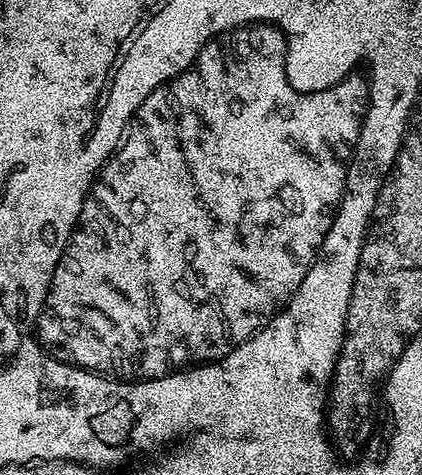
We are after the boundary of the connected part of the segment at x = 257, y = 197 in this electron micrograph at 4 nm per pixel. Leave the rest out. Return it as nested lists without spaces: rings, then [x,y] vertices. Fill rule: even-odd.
[[[246,24],[244,28],[235,28],[231,32],[223,32],[215,39],[206,42],[203,50],[197,55],[197,61],[186,72],[179,73],[174,80],[169,81],[167,84],[161,84],[141,103],[139,110],[129,121],[124,137],[121,143],[117,145],[117,151],[109,157],[109,161],[99,173],[99,179],[89,189],[89,194],[85,197],[81,213],[77,219],[77,227],[69,236],[69,244],[65,248],[65,253],[61,255],[61,263],[55,266],[55,274],[49,283],[49,294],[45,298],[45,305],[41,307],[41,312],[37,316],[35,325],[37,343],[54,360],[60,360],[62,364],[71,364],[75,368],[86,368],[89,372],[108,376],[117,382],[136,382],[164,378],[174,370],[181,370],[186,366],[200,366],[222,360],[224,356],[234,352],[239,344],[242,344],[245,340],[250,340],[255,333],[260,332],[299,290],[303,278],[307,278],[307,270],[313,265],[313,261],[317,259],[321,247],[325,245],[325,239],[333,225],[333,217],[337,209],[342,207],[341,195],[344,194],[345,188],[347,192],[347,168],[345,172],[347,146],[351,146],[351,142],[357,137],[357,120],[361,117],[362,106],[365,105],[365,87],[362,86],[361,80],[349,80],[349,84],[341,84],[341,88],[336,88],[334,92],[325,92],[322,96],[293,96],[292,90],[285,84],[285,75],[281,73],[281,52],[286,46],[285,35],[278,28],[274,28],[272,24]],[[109,300],[121,300],[121,304],[161,304],[161,308],[141,308],[141,312],[133,312],[133,316],[125,316],[125,312],[109,312],[109,308],[105,308],[105,304],[109,304]],[[89,304],[101,304],[101,308],[105,308],[105,312],[77,312],[77,308],[89,308]]]

